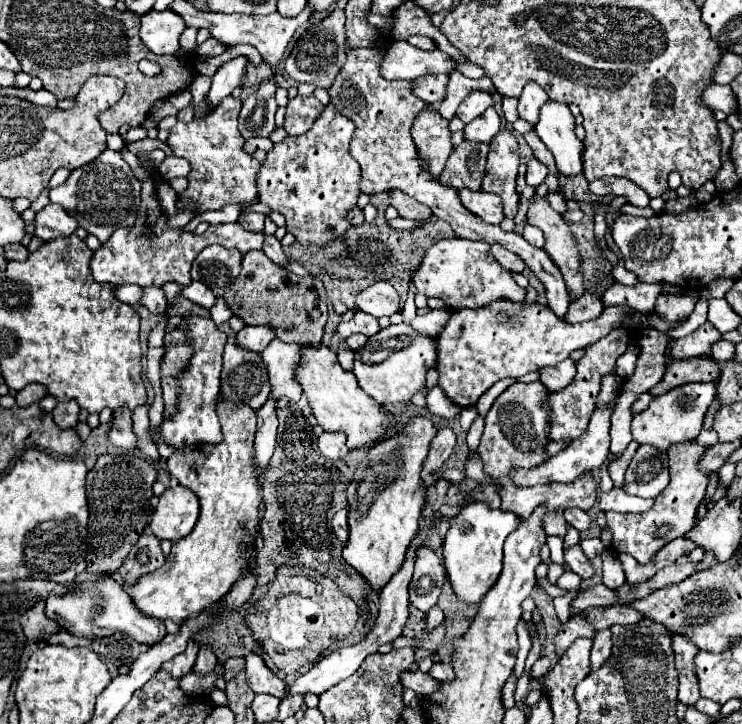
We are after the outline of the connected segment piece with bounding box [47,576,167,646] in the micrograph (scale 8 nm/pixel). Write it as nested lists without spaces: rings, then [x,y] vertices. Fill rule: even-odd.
[[[99,576],[87,580],[87,592],[79,592],[79,596],[49,596],[47,598],[47,616],[57,620],[65,630],[75,636],[93,638],[93,636],[111,636],[111,634],[125,634],[139,644],[153,646],[163,640],[165,624],[161,620],[147,620],[147,616],[139,616],[123,586],[117,584],[111,576]]]

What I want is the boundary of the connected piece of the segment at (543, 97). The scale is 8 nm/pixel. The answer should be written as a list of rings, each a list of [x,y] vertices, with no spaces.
[[[529,82],[523,90],[523,94],[519,96],[519,116],[531,124],[535,124],[535,120],[539,118],[539,108],[549,100],[547,92],[537,84],[537,82]]]

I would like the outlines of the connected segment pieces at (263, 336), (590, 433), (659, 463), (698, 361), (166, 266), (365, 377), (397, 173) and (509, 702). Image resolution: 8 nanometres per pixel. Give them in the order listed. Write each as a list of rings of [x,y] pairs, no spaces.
[[[243,326],[235,334],[237,346],[241,346],[243,350],[251,350],[251,352],[261,352],[273,338],[275,334],[267,326]]]
[[[599,408],[599,410],[595,410],[593,416],[591,416],[587,432],[579,440],[575,440],[575,444],[569,444],[557,456],[545,460],[543,464],[535,468],[529,468],[529,470],[515,468],[515,470],[511,470],[513,484],[529,487],[552,482],[571,483],[577,480],[577,478],[585,476],[587,472],[593,472],[595,468],[599,468],[605,462],[607,454],[609,454],[609,418],[611,418],[611,408]]]
[[[639,446],[629,468],[627,468],[627,472],[625,472],[623,492],[631,494],[631,496],[639,496],[639,498],[655,498],[667,484],[669,484],[667,454],[655,452],[655,448],[651,448],[651,446]]]
[[[697,356],[697,358],[687,358],[687,360],[673,360],[671,364],[667,364],[665,376],[661,378],[661,382],[651,388],[649,392],[653,396],[661,396],[667,390],[687,384],[687,382],[713,382],[719,378],[719,362],[717,360],[709,360],[707,356]]]
[[[149,176],[147,182],[141,186],[141,204],[139,204],[139,220],[133,228],[119,228],[113,236],[101,246],[101,250],[93,252],[91,270],[97,282],[111,282],[111,284],[137,284],[137,286],[163,286],[165,282],[177,282],[187,286],[191,282],[189,270],[195,256],[211,246],[219,244],[223,248],[237,248],[241,254],[249,250],[259,250],[263,246],[265,234],[263,232],[249,232],[243,230],[239,222],[235,224],[217,224],[209,226],[201,236],[183,230],[169,230],[165,226],[167,216],[159,206],[159,198],[155,194],[155,180]]]
[[[397,324],[383,328],[371,338],[371,344],[365,344],[355,352],[353,372],[359,386],[375,402],[387,406],[399,404],[401,400],[411,402],[411,396],[425,386],[425,372],[431,366],[435,366],[435,340],[417,334],[409,324]]]
[[[379,30],[379,34],[381,36],[369,48],[347,46],[347,62],[337,74],[333,86],[329,88],[331,104],[339,112],[343,112],[347,118],[351,118],[357,126],[353,140],[351,140],[351,156],[361,166],[361,184],[359,184],[361,192],[375,194],[375,192],[401,190],[407,196],[415,198],[417,202],[427,204],[437,218],[447,220],[451,228],[455,230],[455,236],[473,241],[484,241],[490,245],[497,243],[515,252],[535,272],[535,276],[545,284],[549,308],[559,318],[563,318],[569,306],[569,294],[565,288],[563,274],[551,262],[547,252],[527,244],[527,240],[523,240],[521,234],[503,231],[499,226],[479,220],[475,214],[467,212],[467,208],[459,204],[457,190],[433,178],[429,168],[423,164],[423,158],[419,156],[419,150],[411,138],[411,126],[413,126],[415,116],[425,106],[425,102],[413,94],[411,80],[385,80],[381,76],[381,62],[393,40],[387,30]]]
[[[513,674],[513,676],[505,682],[505,686],[503,686],[503,690],[501,690],[503,708],[513,708],[513,706],[515,706],[515,686],[517,686],[517,676]]]

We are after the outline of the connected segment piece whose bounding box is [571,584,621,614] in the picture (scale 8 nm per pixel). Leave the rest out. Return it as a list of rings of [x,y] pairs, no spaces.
[[[599,584],[599,586],[593,586],[593,588],[587,588],[583,590],[573,602],[571,602],[571,612],[579,612],[583,608],[589,608],[591,604],[595,606],[613,606],[613,604],[621,604],[619,602],[619,596],[615,594],[615,590]]]

